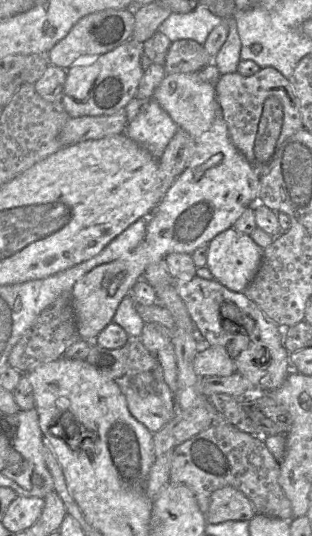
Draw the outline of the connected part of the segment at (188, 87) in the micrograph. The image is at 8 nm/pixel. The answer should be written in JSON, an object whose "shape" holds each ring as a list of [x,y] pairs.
{"shape":[[[198,72],[166,74],[155,88],[152,98],[170,115],[179,128],[186,130],[194,139],[198,139],[211,127],[217,114],[215,85],[203,81]]]}

